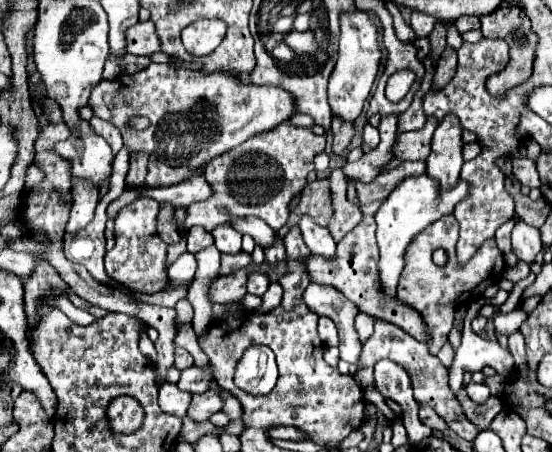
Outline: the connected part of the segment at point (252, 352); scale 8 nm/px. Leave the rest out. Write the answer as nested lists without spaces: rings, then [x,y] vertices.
[[[256,343],[246,347],[236,365],[234,383],[250,395],[266,395],[274,389],[276,379],[278,367],[270,347]]]

